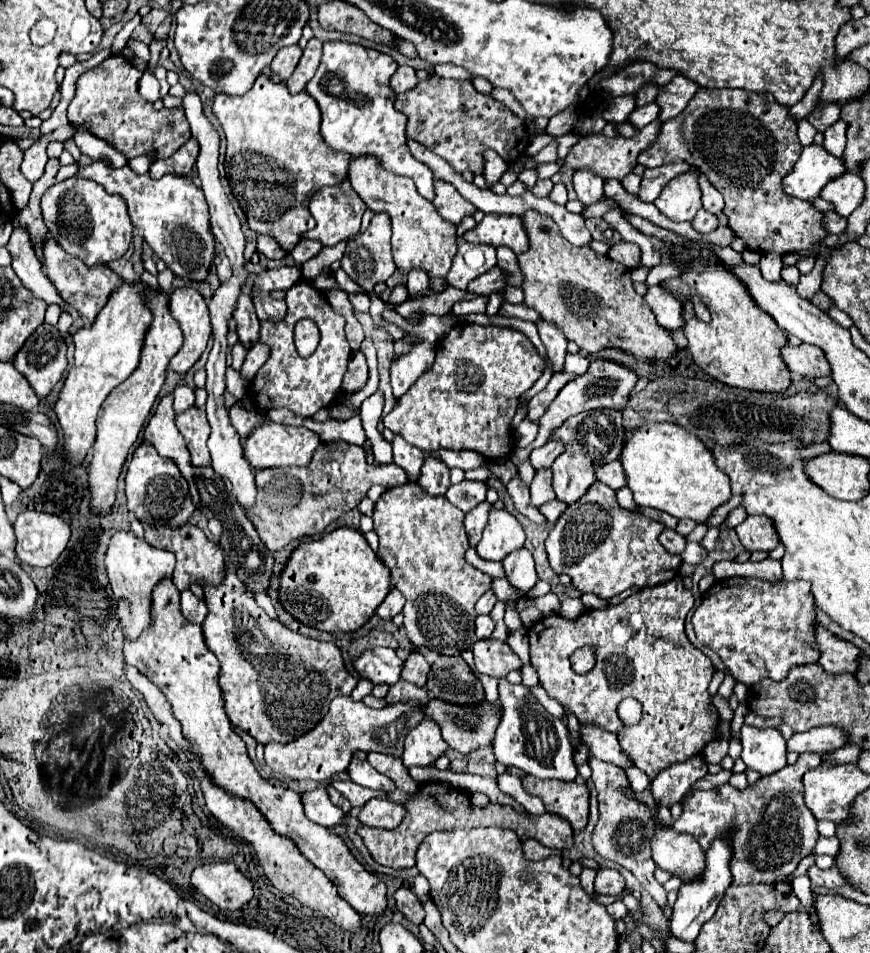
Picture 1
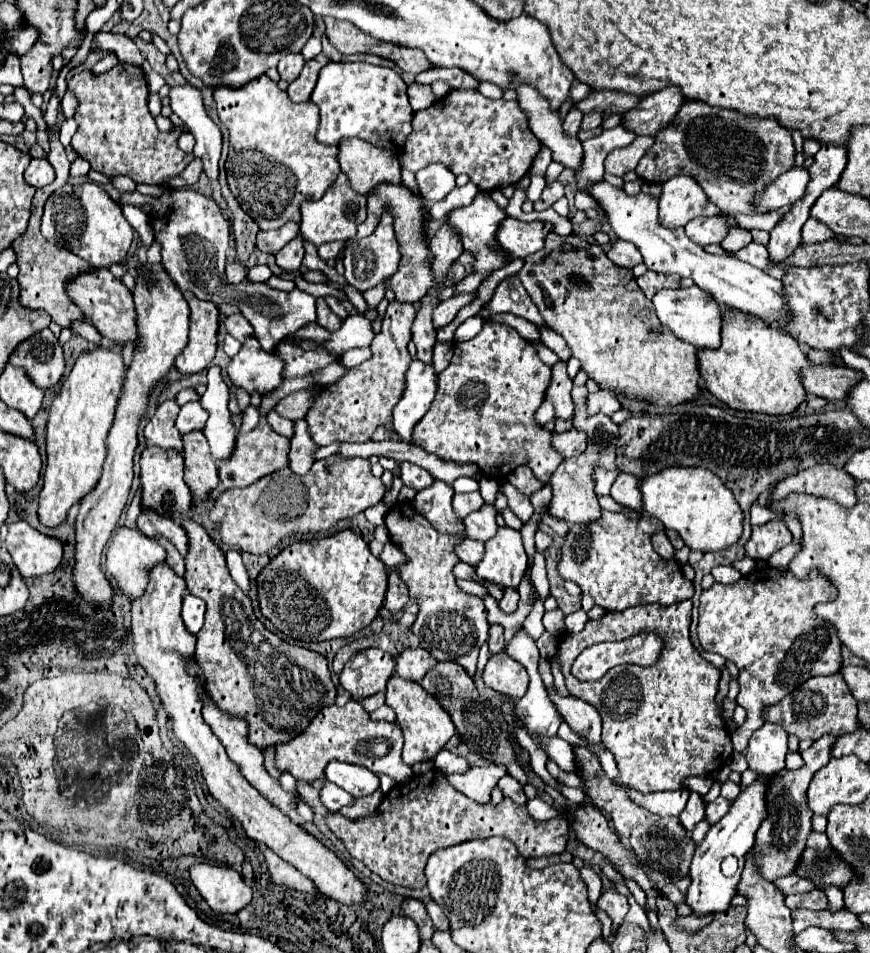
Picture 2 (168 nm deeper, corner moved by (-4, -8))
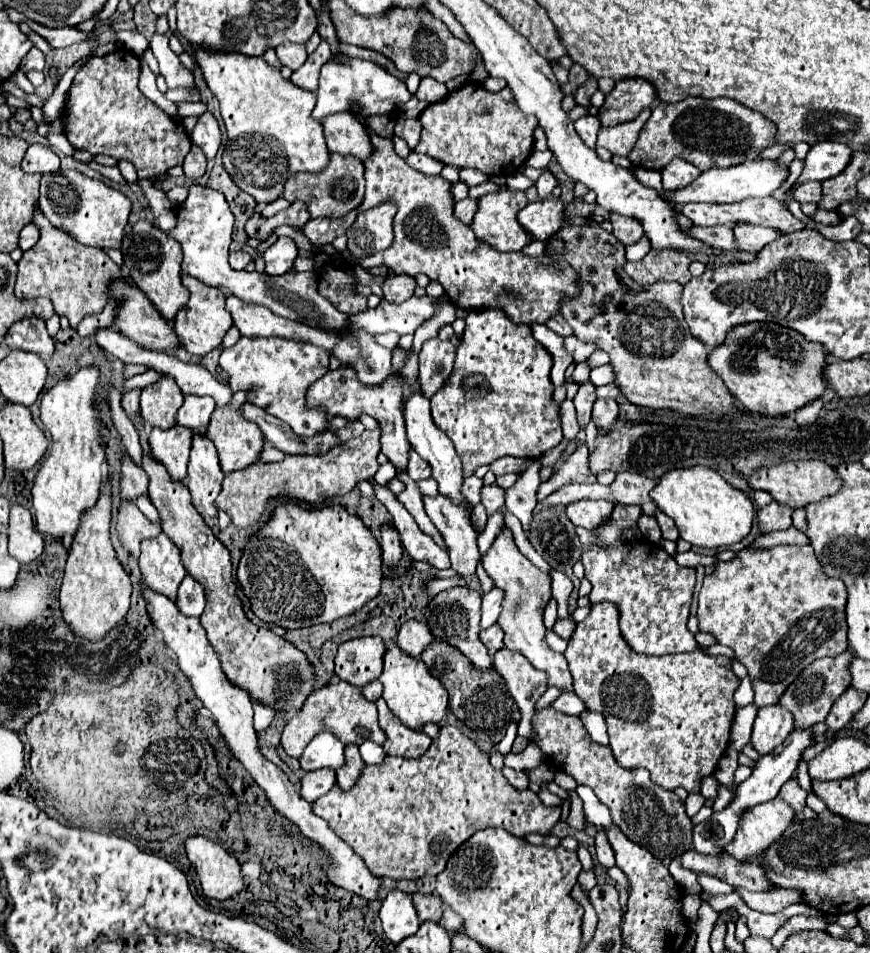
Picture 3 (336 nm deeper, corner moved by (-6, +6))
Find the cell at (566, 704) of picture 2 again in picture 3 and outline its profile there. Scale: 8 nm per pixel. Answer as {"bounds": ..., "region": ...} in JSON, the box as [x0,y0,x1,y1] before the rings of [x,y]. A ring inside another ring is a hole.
{"bounds":[481,526,573,692],"region":[[[505,526],[499,536],[493,540],[487,554],[481,558],[485,572],[493,578],[497,588],[505,590],[505,606],[499,616],[499,626],[505,632],[505,646],[509,650],[519,650],[535,668],[547,672],[547,684],[559,688],[561,692],[573,692],[573,676],[569,674],[567,660],[563,654],[553,652],[545,642],[545,626],[543,626],[543,608],[551,598],[551,578],[543,574],[537,566],[533,566],[517,548],[513,532]]]}

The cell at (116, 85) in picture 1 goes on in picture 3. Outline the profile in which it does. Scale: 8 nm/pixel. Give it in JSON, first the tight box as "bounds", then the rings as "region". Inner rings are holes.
{"bounds":[65,48,191,178],"region":[[[117,48],[103,58],[95,56],[83,66],[75,74],[69,90],[69,102],[65,106],[65,136],[73,148],[91,154],[107,154],[115,160],[129,160],[139,178],[151,178],[183,164],[191,148],[191,138],[183,126],[139,90],[139,74],[139,56],[127,48]]]}

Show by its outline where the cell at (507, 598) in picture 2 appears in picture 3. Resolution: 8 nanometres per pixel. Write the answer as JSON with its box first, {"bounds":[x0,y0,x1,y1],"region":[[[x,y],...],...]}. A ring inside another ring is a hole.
{"bounds":[481,588,505,628],"region":[[[493,588],[489,594],[483,596],[481,604],[481,628],[489,628],[491,624],[497,622],[503,610],[503,600],[505,600],[505,590]]]}

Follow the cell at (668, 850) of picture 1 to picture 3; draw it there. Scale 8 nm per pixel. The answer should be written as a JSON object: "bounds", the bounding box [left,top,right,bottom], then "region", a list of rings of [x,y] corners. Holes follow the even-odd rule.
{"bounds":[533,706,693,864],"region":[[[547,706],[545,710],[541,710],[539,714],[533,716],[533,732],[537,734],[537,740],[533,740],[533,742],[547,754],[547,758],[551,758],[555,764],[559,764],[563,772],[573,776],[577,780],[577,784],[589,786],[597,794],[597,798],[601,802],[605,802],[605,806],[611,810],[613,822],[621,828],[621,832],[629,840],[633,840],[635,844],[647,848],[653,856],[657,856],[665,864],[669,864],[673,858],[679,858],[685,850],[691,850],[693,822],[685,812],[685,804],[671,790],[665,790],[665,788],[657,786],[655,782],[651,782],[647,770],[643,770],[643,768],[627,770],[627,768],[619,766],[615,762],[613,754],[611,754],[611,748],[595,744],[589,738],[587,730],[583,728],[583,724],[579,722],[577,716],[567,716],[567,714],[561,714],[561,712],[553,710],[551,706]]]}

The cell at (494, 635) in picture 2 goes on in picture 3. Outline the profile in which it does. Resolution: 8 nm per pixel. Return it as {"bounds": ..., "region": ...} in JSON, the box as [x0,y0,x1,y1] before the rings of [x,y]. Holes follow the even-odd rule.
{"bounds":[481,624,503,652],"region":[[[493,624],[489,626],[487,630],[481,630],[481,640],[485,642],[485,646],[489,648],[489,652],[497,652],[499,648],[503,648],[503,630],[499,624]]]}

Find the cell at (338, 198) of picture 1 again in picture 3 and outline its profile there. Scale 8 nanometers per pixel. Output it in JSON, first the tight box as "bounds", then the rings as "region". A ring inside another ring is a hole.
{"bounds":[283,154,365,218],"region":[[[331,154],[331,164],[321,174],[295,174],[285,182],[285,194],[283,198],[289,202],[301,200],[305,202],[311,218],[341,218],[361,206],[363,194],[365,194],[365,178],[363,178],[363,162],[357,162],[357,158]]]}

